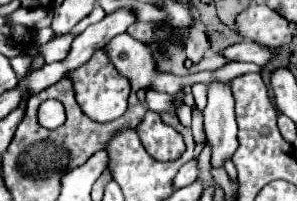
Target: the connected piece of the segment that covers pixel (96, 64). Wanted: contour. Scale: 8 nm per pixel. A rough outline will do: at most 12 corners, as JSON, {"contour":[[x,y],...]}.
{"contour":[[98,50],[66,76],[96,122],[124,114],[130,84]]}

